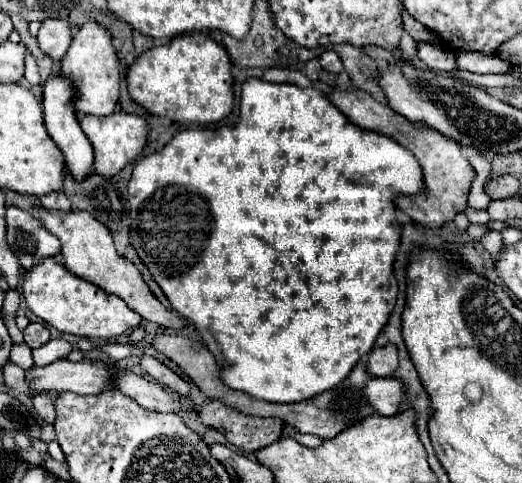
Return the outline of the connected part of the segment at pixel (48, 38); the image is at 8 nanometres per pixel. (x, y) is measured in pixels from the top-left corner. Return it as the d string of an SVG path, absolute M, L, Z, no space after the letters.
M43 20L39 34L37 34L37 44L53 60L61 60L71 44L71 26L65 20Z

